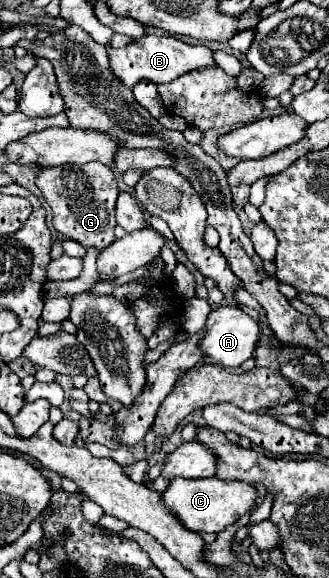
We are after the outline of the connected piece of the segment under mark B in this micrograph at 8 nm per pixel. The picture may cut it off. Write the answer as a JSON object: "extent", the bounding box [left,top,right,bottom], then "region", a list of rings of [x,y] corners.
{"extent":[107,36,215,90],"region":[[[143,36],[143,38],[133,40],[129,46],[119,48],[119,50],[107,48],[107,54],[109,54],[109,64],[111,64],[113,74],[129,90],[133,90],[139,82],[151,82],[155,86],[169,84],[171,80],[175,80],[191,70],[215,64],[213,52],[207,46],[185,44],[183,40],[179,40],[175,36]]]}

